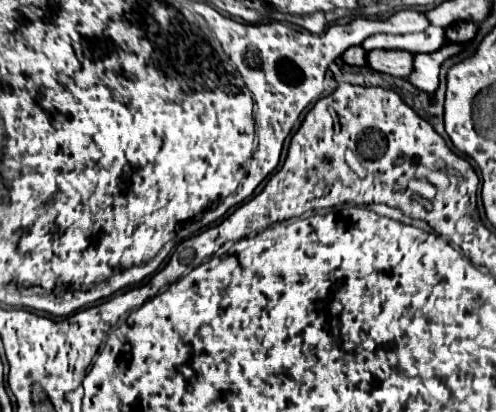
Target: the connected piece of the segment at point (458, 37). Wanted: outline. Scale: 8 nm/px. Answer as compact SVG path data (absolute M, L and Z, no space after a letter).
M457 22L457 24L451 24L447 28L447 40L449 42L459 42L459 44L469 42L469 40L475 38L477 30L479 30L479 26L475 22Z

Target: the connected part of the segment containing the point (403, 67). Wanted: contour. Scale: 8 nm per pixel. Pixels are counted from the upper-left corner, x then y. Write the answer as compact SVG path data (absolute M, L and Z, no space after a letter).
M375 50L367 54L367 64L389 76L409 76L413 72L413 54L403 50Z

